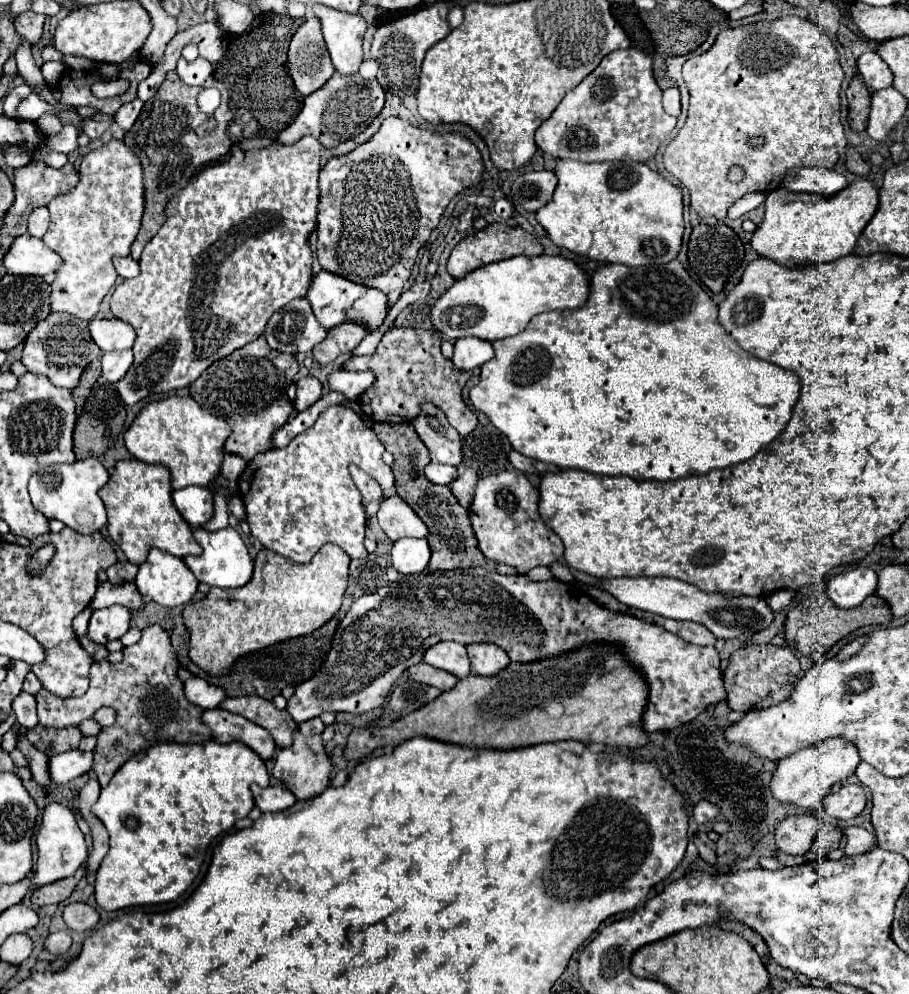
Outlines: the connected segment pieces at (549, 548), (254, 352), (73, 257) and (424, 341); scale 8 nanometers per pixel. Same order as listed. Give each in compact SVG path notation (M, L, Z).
M504 470L478 482L474 502L470 506L470 520L486 558L514 566L518 574L526 574L536 566L550 566L562 558L564 544L540 518L538 500L538 490L524 478L522 472Z
M260 336L258 340L206 368L200 378L190 384L190 394L204 410L224 418L230 424L232 434L224 442L224 450L240 454L248 462L258 452L266 452L272 448L272 434L282 428L292 414L294 406L286 390L294 382L296 372L296 356L274 352Z
M112 140L100 150L88 152L82 158L78 174L80 182L68 194L56 196L48 204L50 230L42 240L64 258L52 282L52 312L68 312L88 322L96 316L102 298L118 278L112 256L128 256L138 234L144 212L144 184L140 160L134 152L128 152L122 140Z
M390 328L374 354L348 358L344 362L346 370L372 370L376 374L376 382L360 396L362 412L376 422L406 422L412 420L422 402L430 400L444 410L450 424L458 430L460 436L468 436L476 426L476 414L466 408L462 402L462 386L464 378L460 370L454 368L452 360L444 358L440 352L440 338L428 330L414 328Z

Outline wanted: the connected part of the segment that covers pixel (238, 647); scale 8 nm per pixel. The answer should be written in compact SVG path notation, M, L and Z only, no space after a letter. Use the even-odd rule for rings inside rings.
M332 542L324 544L308 564L296 564L272 550L260 550L254 560L254 574L246 586L230 590L210 588L204 600L192 602L184 608L182 618L190 632L190 652L188 652L190 660L210 676L226 676L232 672L234 662L240 656L318 630L328 620L332 620L334 614L340 610L348 582L348 564L350 556L346 556L346 552L342 552Z

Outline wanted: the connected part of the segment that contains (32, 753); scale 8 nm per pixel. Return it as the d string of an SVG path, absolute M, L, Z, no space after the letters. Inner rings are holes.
M18 730L18 742L16 742L16 748L28 758L32 778L34 778L40 786L50 786L50 776L46 776L46 760L48 760L48 756L42 754L40 750L36 750L36 748L26 740L24 732L20 732L20 730Z

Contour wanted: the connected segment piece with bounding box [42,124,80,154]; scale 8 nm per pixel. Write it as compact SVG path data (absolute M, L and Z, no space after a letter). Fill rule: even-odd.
M70 124L70 126L64 126L64 128L58 132L58 136L48 138L42 148L44 148L44 150L52 150L52 152L70 154L72 150L78 148L78 136L80 136L80 130Z

